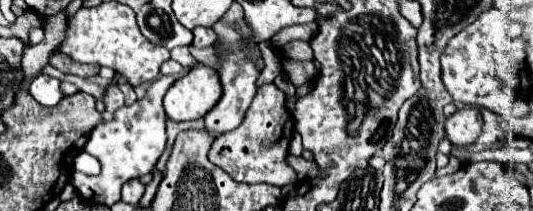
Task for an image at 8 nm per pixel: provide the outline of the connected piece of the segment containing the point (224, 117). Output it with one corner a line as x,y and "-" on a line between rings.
250,47
248,51
244,51
244,59
242,59
242,51
238,53
232,53
232,59
220,59
222,67
218,69
220,73
220,83
222,83
222,89
224,89
224,95
220,99
220,103
204,117
204,129
212,135
212,137
218,137
222,133
228,133
236,127
240,127
254,95
256,95
256,79
260,75
260,71
256,69
256,65
250,61

